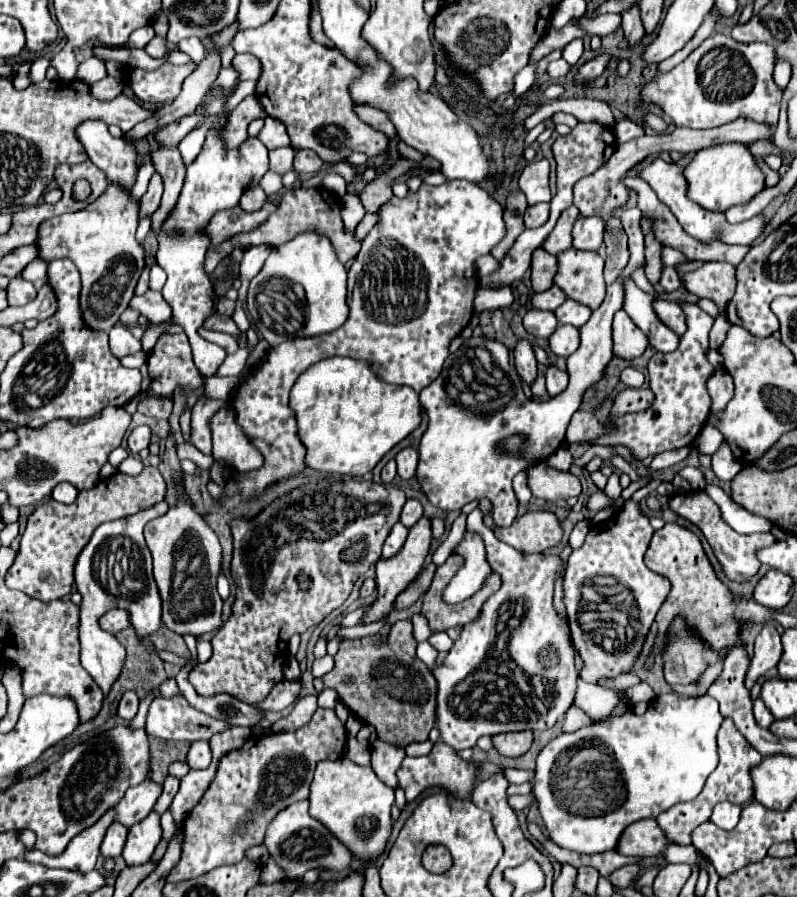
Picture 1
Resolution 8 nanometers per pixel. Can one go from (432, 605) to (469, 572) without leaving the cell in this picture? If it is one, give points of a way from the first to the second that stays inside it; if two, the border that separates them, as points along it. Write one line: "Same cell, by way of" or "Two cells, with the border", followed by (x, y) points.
Two cells, with the border (460, 555), (461, 558), (464, 558), (464, 564), (445, 588), (443, 600), (447, 604), (456, 604), (470, 598)

